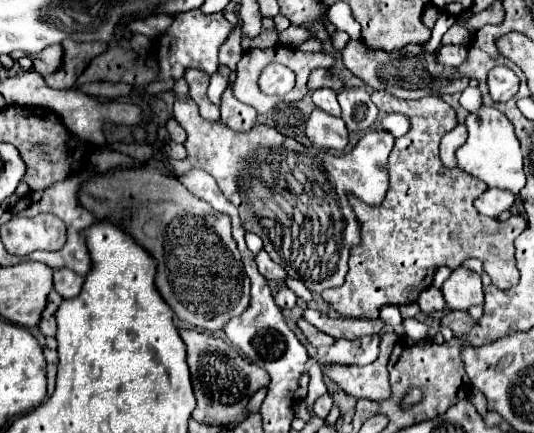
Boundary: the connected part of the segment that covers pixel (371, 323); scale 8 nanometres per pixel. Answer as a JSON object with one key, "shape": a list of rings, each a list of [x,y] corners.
{"shape":[[[306,309],[304,319],[312,323],[316,329],[332,335],[334,339],[358,339],[364,335],[380,333],[384,323],[380,319],[346,319],[346,317],[330,317],[316,309]]]}

